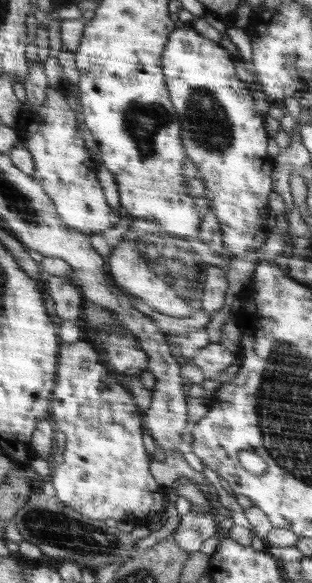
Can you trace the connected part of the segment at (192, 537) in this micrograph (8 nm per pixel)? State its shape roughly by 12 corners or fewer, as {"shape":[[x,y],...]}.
{"shape":[[198,507],[180,516],[176,545],[198,552],[217,533],[210,512]]}

